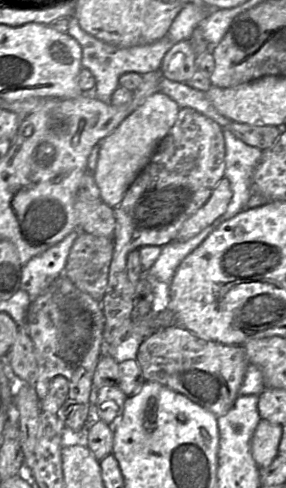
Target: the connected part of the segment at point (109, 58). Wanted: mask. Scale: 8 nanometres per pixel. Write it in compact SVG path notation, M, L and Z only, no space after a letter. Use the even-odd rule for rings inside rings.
M73 16L69 19L67 33L73 37L82 47L82 68L90 70L96 80L94 96L102 102L110 102L114 91L120 86L119 78L126 72L137 72L146 74L159 71L166 53L172 48L174 43L163 37L150 44L137 45L132 47L119 47L103 42L85 32L79 25L78 19Z

